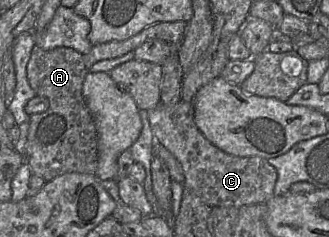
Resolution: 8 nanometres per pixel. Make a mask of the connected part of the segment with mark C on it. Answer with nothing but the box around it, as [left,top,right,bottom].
[148,100,277,207]

